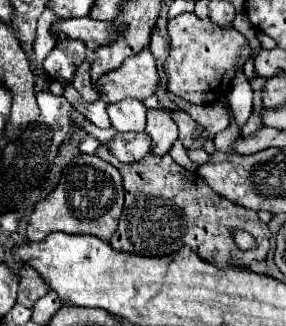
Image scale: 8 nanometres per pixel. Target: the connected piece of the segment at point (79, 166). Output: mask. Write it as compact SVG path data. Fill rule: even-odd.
M78 155L76 159L72 159L70 165L64 167L54 191L36 203L28 219L26 241L42 241L54 231L74 235L96 235L102 241L108 241L118 227L122 207L124 189L118 169L102 161L98 155Z

